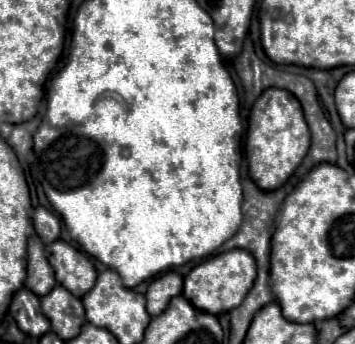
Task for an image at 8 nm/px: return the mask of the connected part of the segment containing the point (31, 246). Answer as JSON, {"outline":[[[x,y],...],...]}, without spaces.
{"outline":[[[37,235],[28,240],[27,245],[27,281],[25,287],[35,295],[43,297],[49,289],[55,287],[55,273],[49,261],[45,259],[45,245]]]}

